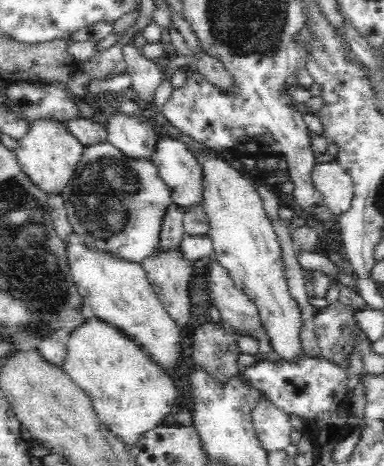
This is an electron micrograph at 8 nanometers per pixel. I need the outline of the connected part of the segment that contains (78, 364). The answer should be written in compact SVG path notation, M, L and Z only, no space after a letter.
M86 314L80 325L71 328L63 369L91 400L98 420L124 445L133 445L146 431L160 426L175 405L176 388L169 371L158 363L133 337L117 325L104 321L96 314Z

